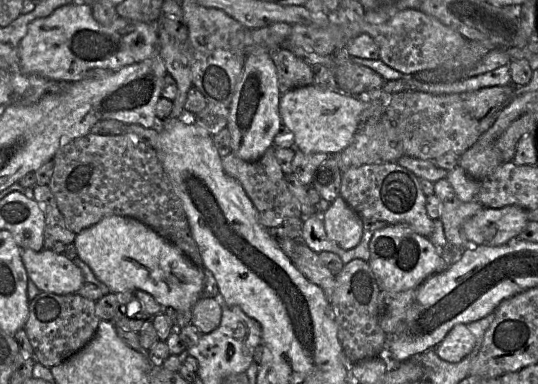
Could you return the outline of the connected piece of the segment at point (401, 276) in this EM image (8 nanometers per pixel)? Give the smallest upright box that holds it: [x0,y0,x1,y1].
[368,225,446,291]

